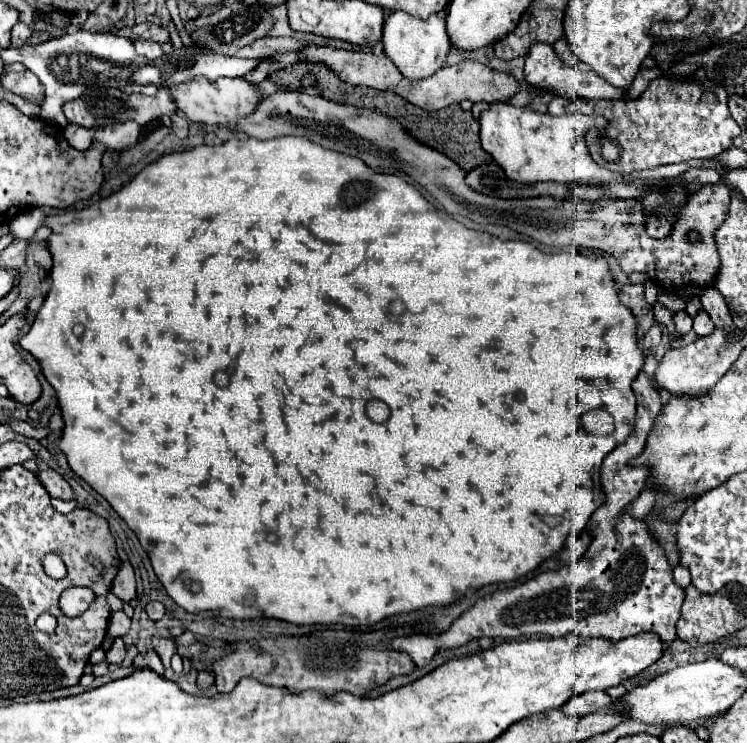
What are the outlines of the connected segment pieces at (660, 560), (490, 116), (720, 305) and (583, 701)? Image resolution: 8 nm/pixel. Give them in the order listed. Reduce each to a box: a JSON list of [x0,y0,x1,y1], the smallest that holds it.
[[384,373,684,667],[480,103,730,183],[700,287,730,327],[564,691,612,717]]

